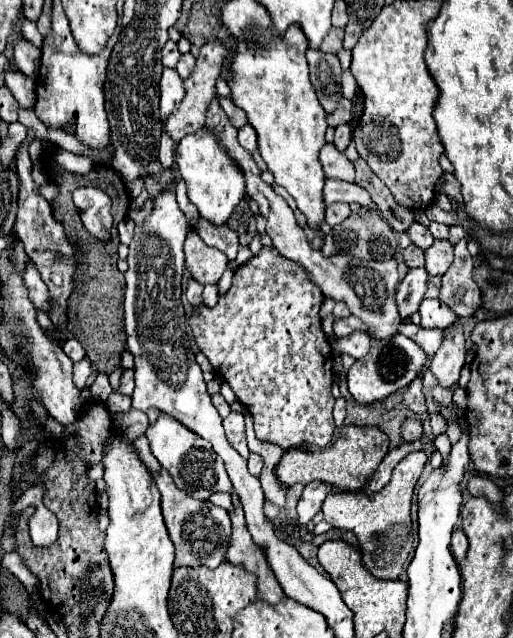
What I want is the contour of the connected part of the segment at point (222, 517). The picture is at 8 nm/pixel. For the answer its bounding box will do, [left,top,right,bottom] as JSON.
[154,471,232,569]

